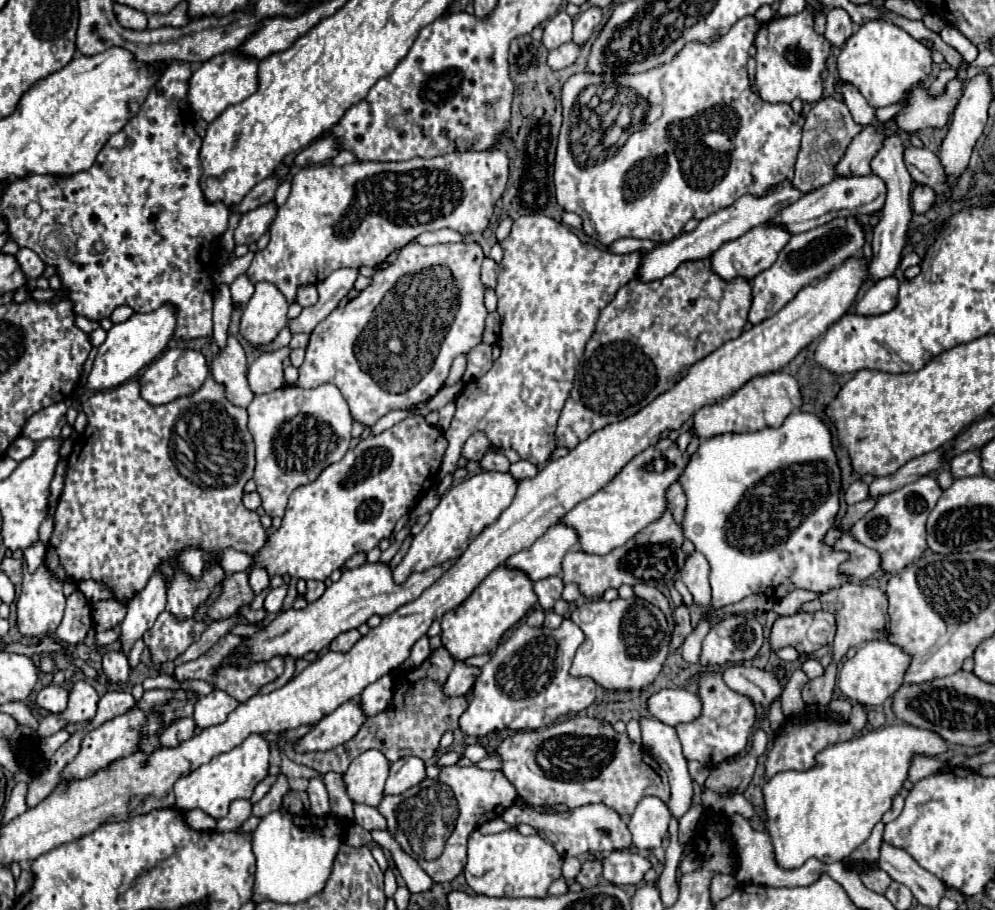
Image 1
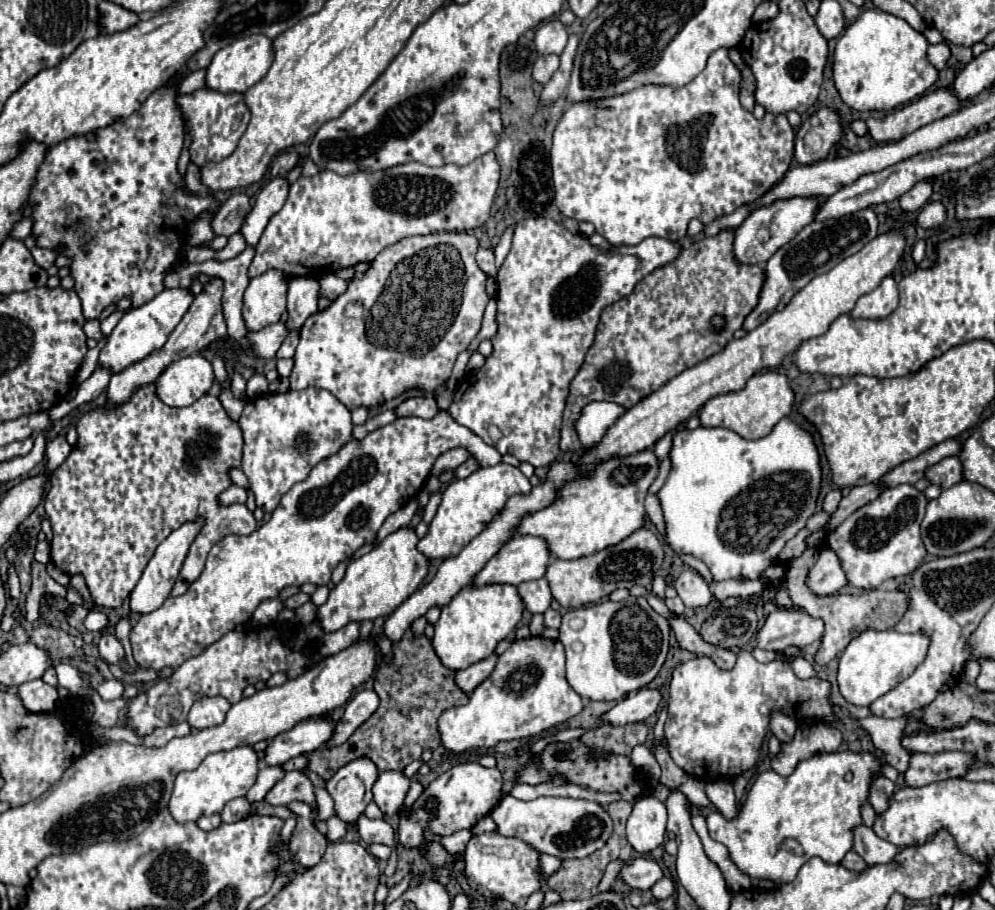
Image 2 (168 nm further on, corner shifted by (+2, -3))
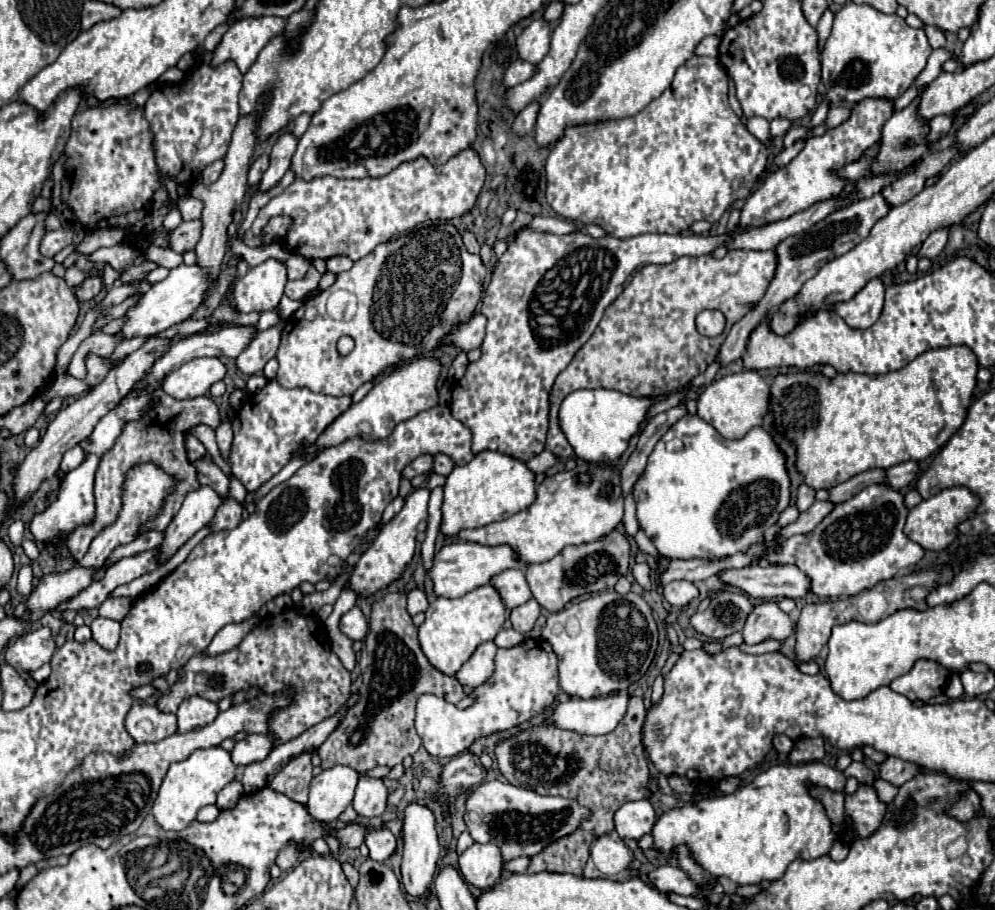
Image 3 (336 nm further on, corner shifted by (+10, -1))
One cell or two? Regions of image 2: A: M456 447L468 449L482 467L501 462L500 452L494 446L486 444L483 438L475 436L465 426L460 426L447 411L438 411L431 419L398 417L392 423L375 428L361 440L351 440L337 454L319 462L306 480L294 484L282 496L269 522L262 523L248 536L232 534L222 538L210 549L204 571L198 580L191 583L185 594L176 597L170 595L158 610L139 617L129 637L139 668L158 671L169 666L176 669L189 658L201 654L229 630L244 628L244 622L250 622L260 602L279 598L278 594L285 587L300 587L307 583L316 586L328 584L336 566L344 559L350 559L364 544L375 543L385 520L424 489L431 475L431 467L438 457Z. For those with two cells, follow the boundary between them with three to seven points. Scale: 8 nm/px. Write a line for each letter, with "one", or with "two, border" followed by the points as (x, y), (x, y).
A: one

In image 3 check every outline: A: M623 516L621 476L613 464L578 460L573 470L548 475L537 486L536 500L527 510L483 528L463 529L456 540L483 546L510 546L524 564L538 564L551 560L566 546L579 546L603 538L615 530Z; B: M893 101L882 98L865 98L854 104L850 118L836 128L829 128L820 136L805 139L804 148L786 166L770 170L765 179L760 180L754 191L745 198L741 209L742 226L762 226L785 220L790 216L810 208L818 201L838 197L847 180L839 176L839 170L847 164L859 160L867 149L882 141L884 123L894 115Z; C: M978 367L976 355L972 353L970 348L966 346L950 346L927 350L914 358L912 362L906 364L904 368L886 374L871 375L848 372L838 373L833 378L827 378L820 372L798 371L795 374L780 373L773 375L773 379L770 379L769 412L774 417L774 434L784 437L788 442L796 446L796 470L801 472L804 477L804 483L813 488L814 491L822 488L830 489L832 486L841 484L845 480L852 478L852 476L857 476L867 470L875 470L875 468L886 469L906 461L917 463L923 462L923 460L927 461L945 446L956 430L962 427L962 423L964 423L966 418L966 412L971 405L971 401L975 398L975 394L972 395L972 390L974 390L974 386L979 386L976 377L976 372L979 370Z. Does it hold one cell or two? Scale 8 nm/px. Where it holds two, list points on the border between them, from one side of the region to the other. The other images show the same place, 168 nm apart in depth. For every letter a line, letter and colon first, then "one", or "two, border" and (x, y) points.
A: one
B: one
C: one

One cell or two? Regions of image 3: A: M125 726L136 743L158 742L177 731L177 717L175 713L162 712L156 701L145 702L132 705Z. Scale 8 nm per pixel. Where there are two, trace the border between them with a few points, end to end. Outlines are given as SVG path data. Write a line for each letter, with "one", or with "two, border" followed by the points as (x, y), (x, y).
A: one

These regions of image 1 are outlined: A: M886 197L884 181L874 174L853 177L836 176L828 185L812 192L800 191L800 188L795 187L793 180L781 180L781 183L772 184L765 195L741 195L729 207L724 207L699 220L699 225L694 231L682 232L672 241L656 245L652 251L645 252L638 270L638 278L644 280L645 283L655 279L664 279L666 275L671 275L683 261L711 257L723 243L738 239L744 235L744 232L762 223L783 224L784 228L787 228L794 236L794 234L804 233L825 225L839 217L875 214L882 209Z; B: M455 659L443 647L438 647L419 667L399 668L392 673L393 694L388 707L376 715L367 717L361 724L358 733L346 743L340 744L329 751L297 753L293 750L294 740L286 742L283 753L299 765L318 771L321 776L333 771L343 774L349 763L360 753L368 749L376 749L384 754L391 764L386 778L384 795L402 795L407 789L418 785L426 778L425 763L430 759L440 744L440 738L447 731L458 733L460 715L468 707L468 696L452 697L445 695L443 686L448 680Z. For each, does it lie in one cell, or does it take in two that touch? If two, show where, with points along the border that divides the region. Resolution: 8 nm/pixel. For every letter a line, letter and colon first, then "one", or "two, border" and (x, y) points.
A: two, border (807, 193), (790, 205), (785, 206), (769, 221)
B: two, border (425, 761), (416, 756), (406, 755), (398, 758), (391, 764)

